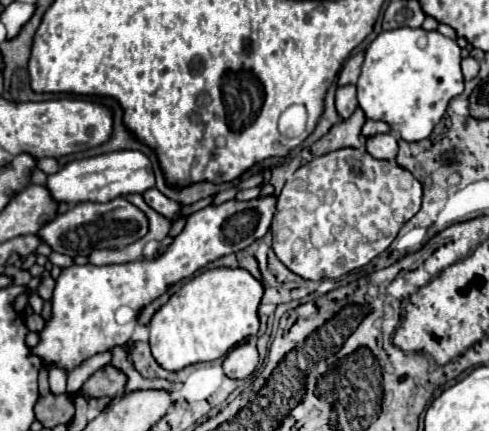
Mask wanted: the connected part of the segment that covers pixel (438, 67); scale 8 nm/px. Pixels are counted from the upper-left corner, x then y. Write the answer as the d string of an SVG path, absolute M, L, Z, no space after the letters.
M406 26L382 32L366 50L362 74L356 82L358 100L354 84L340 86L336 90L336 110L342 118L350 118L360 106L368 120L386 122L406 142L420 142L442 120L448 102L464 90L460 60L458 44L436 30Z

